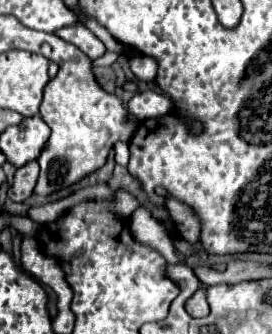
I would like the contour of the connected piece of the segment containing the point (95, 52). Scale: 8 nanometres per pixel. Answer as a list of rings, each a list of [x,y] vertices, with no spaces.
[[[73,25],[73,27],[65,27],[61,31],[57,31],[57,35],[73,45],[77,45],[89,59],[97,59],[101,57],[107,49],[105,45],[83,25]]]

